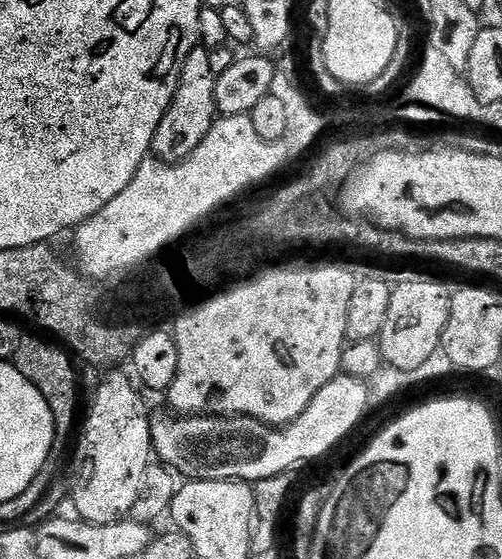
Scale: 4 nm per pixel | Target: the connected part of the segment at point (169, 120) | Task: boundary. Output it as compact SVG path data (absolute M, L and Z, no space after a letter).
M204 47L192 49L181 65L179 84L173 102L163 115L163 123L159 123L159 131L155 131L153 140L152 152L166 162L173 163L188 155L209 134L213 122L218 120L215 103L217 74L211 71L209 54L210 50Z

